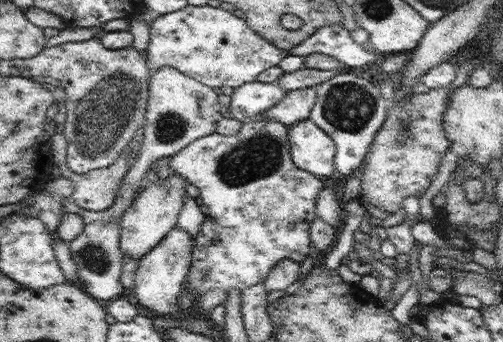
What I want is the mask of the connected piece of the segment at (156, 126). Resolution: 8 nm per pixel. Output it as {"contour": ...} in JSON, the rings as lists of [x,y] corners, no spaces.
{"contour":[[[161,67],[151,76],[148,89],[148,104],[146,105],[146,122],[144,122],[143,142],[136,157],[136,162],[129,168],[122,180],[119,192],[114,202],[107,210],[91,212],[79,208],[74,203],[68,204],[68,210],[78,213],[85,224],[95,221],[116,221],[131,206],[136,189],[145,183],[145,177],[153,161],[170,157],[179,153],[186,145],[193,143],[200,137],[208,136],[216,131],[218,121],[225,117],[218,98],[219,91],[188,77],[173,67]]]}

